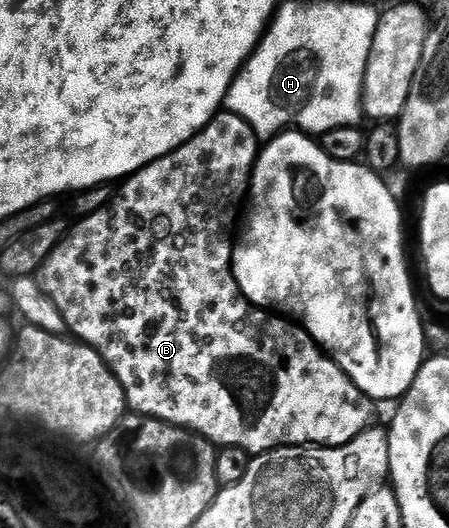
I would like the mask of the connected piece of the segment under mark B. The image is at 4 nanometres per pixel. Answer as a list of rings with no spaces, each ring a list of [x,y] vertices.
[[[220,110],[216,112],[205,127],[196,136],[189,138],[189,142],[185,142],[177,150],[173,150],[169,154],[165,154],[161,158],[157,158],[149,166],[145,166],[141,170],[137,170],[132,176],[126,177],[118,185],[119,193],[112,195],[104,204],[101,210],[97,210],[93,214],[80,219],[75,229],[68,231],[63,237],[63,241],[53,250],[53,254],[49,254],[49,258],[42,264],[37,273],[39,285],[42,286],[43,292],[53,302],[53,306],[57,306],[57,310],[65,318],[67,327],[72,337],[78,338],[82,343],[88,344],[91,348],[95,348],[103,355],[103,361],[111,367],[111,373],[118,378],[123,387],[123,393],[127,396],[127,407],[132,413],[141,416],[152,416],[155,420],[162,420],[166,424],[172,424],[179,428],[185,428],[190,432],[195,432],[204,439],[211,441],[215,446],[222,446],[224,448],[237,447],[247,452],[248,454],[258,454],[261,452],[272,452],[274,448],[285,448],[288,446],[326,446],[329,448],[336,448],[342,444],[347,444],[353,438],[357,438],[357,434],[361,434],[372,423],[371,407],[373,401],[370,396],[363,395],[362,390],[354,382],[352,382],[350,375],[344,372],[339,367],[338,363],[328,353],[324,352],[322,348],[316,344],[315,339],[308,334],[306,328],[300,326],[298,323],[292,322],[290,319],[284,318],[279,314],[272,314],[270,311],[255,307],[254,304],[244,298],[243,291],[237,286],[235,275],[231,269],[231,254],[233,251],[233,236],[231,240],[231,231],[235,228],[235,219],[240,219],[241,209],[244,207],[245,201],[249,196],[249,189],[251,186],[251,175],[255,169],[255,161],[259,158],[261,151],[260,137],[256,136],[255,131],[249,126],[249,122],[245,122],[237,114]]]

